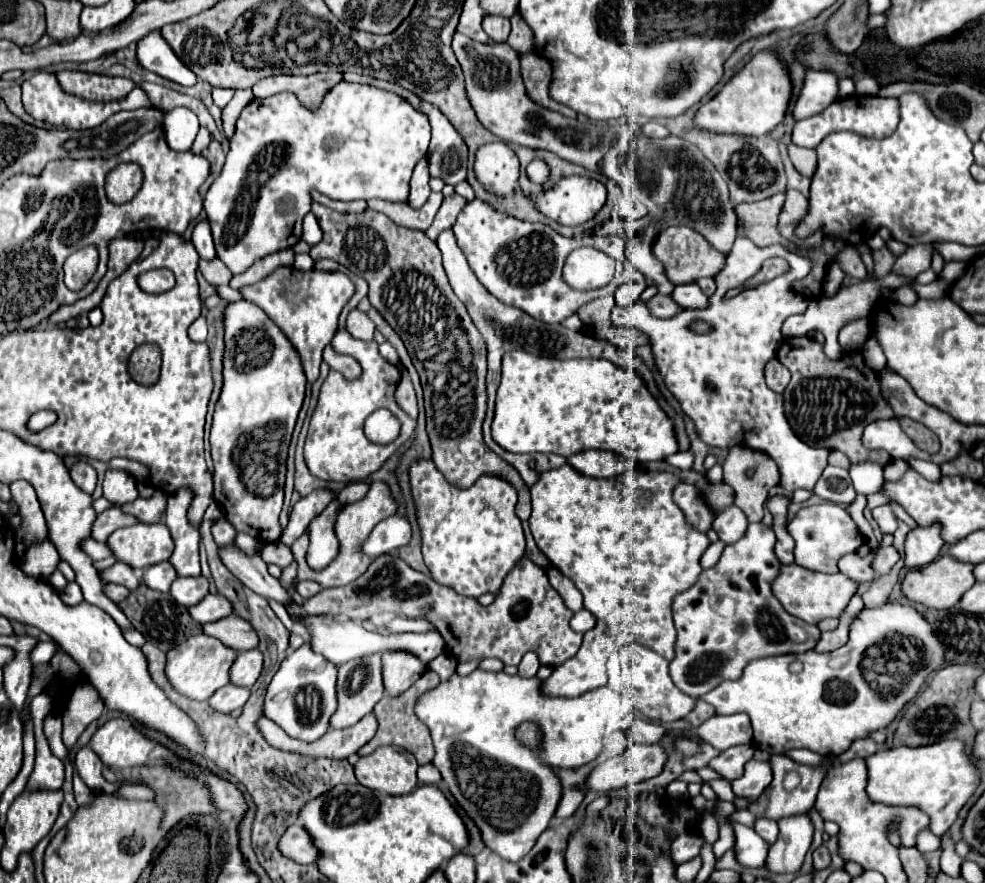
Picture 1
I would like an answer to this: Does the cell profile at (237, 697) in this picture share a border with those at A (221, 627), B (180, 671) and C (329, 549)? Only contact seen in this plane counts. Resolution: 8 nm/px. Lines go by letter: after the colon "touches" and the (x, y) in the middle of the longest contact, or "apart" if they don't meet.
A: apart
B: touches (216, 690)
C: apart

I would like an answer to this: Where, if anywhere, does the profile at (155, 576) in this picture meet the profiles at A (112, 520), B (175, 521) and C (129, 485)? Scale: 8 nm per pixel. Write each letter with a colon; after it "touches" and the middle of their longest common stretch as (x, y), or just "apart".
A: apart
B: touches (174, 567)
C: apart

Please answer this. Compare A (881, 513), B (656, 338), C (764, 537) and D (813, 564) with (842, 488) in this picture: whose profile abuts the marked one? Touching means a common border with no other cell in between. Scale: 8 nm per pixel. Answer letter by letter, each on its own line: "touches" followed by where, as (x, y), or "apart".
A: apart
B: touches (819, 478)
C: apart
D: touches (833, 502)

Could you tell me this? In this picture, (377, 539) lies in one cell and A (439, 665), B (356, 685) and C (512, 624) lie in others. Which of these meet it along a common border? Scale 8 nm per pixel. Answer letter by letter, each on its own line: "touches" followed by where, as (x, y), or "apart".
A: apart
B: apart
C: touches (381, 555)

